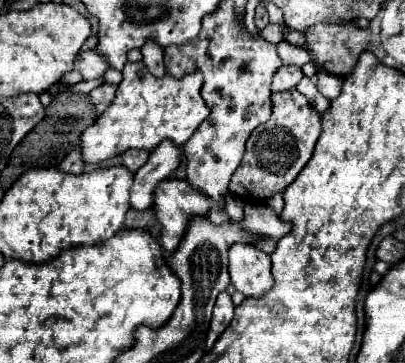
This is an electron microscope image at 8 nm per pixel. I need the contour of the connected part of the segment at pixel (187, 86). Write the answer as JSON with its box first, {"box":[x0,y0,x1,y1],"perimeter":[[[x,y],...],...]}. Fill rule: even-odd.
{"box":[80,61,210,163],"perimeter":[[[138,61],[138,63],[126,63],[126,67],[122,71],[122,77],[124,79],[118,85],[114,101],[80,137],[80,141],[82,141],[82,159],[86,163],[106,161],[114,155],[122,155],[126,149],[152,151],[162,139],[172,139],[176,145],[184,145],[192,137],[196,127],[210,115],[208,107],[204,105],[204,101],[200,97],[200,87],[202,87],[200,69],[196,69],[194,73],[186,73],[182,79],[176,79],[170,73],[166,73],[166,77],[158,79],[158,77],[152,77],[152,73],[148,73],[148,69],[144,69],[142,61]]]}

